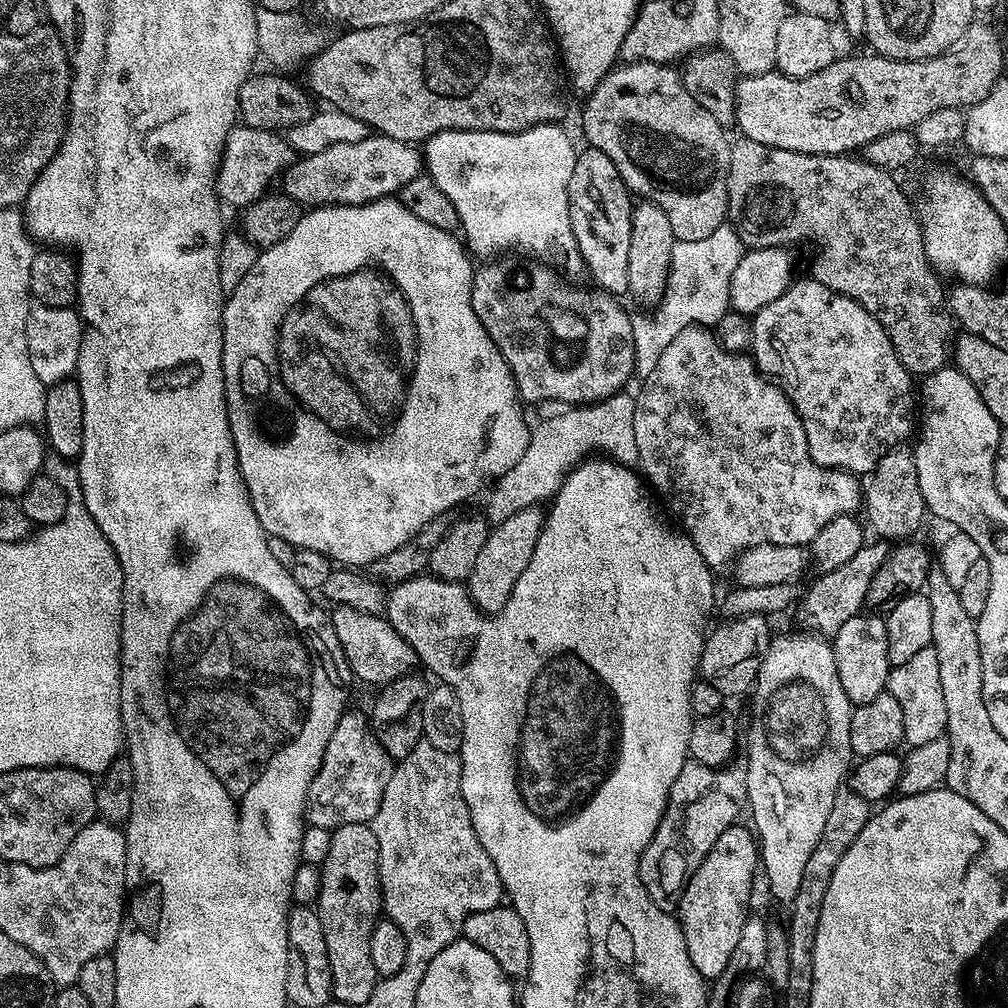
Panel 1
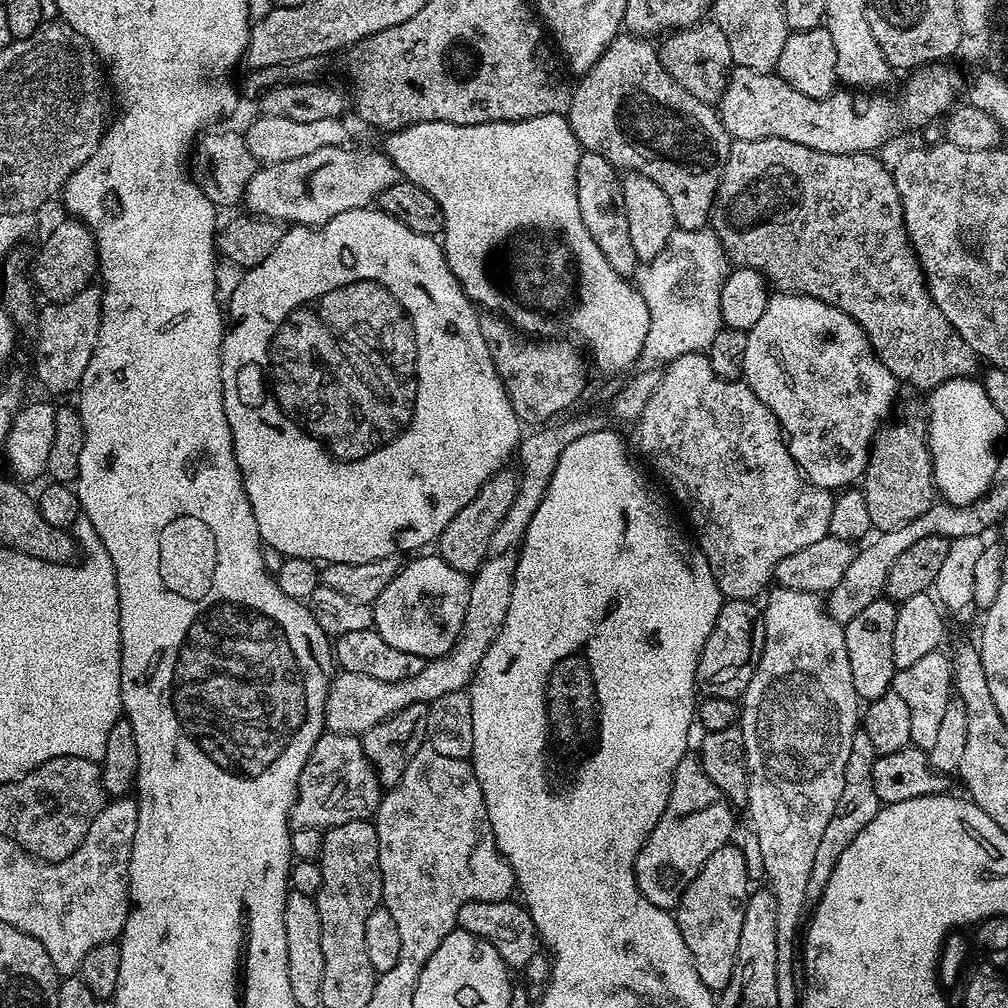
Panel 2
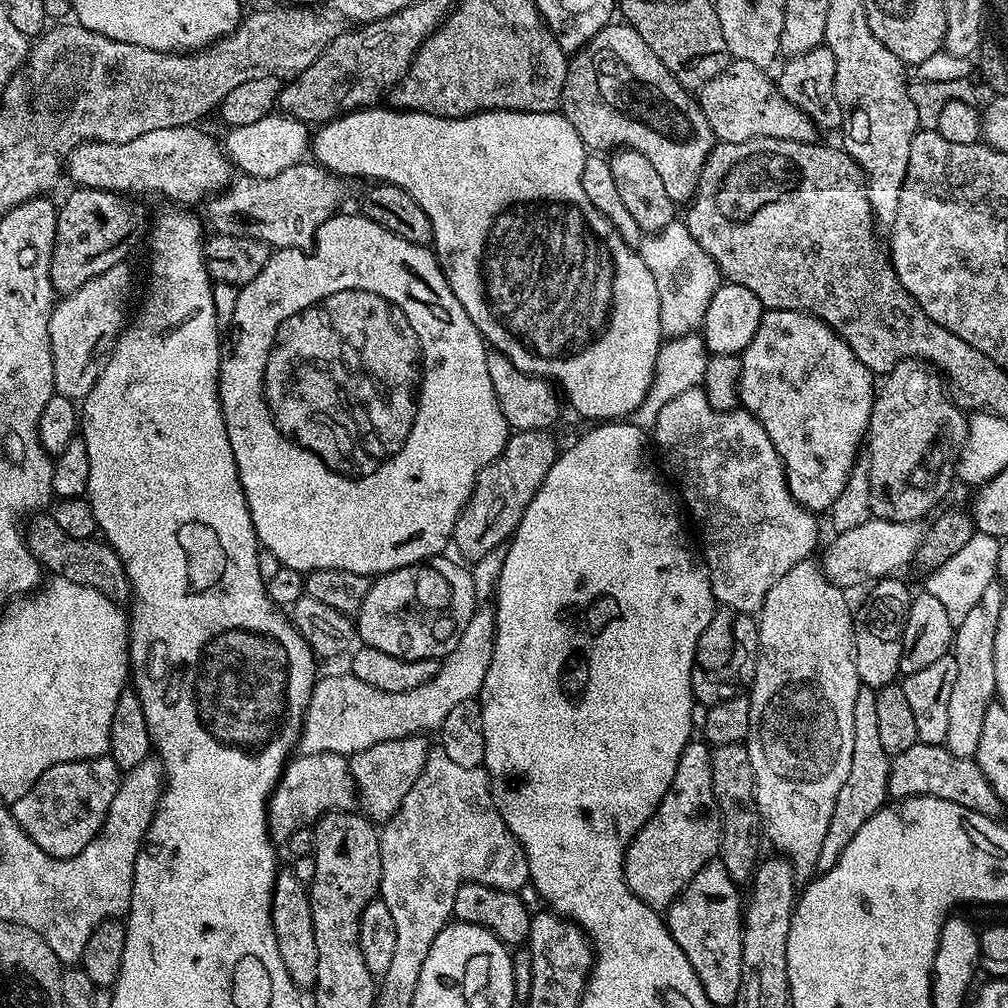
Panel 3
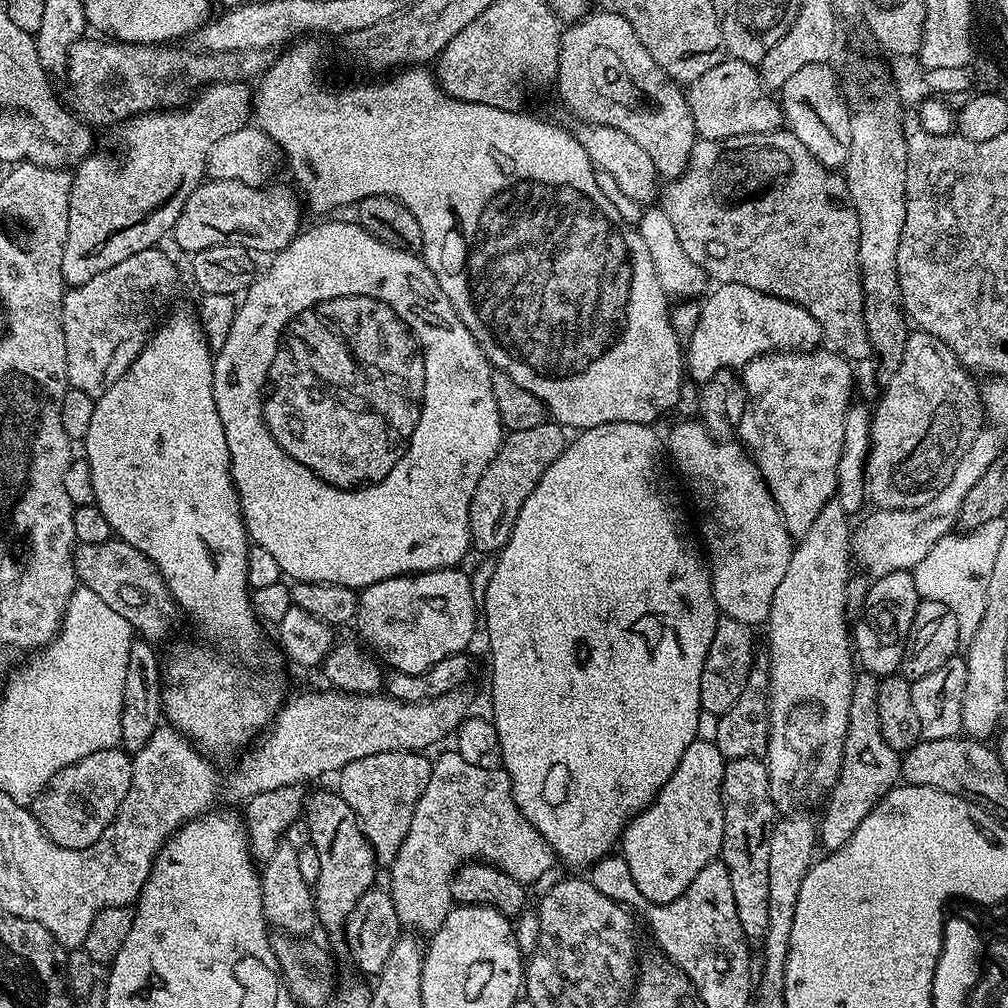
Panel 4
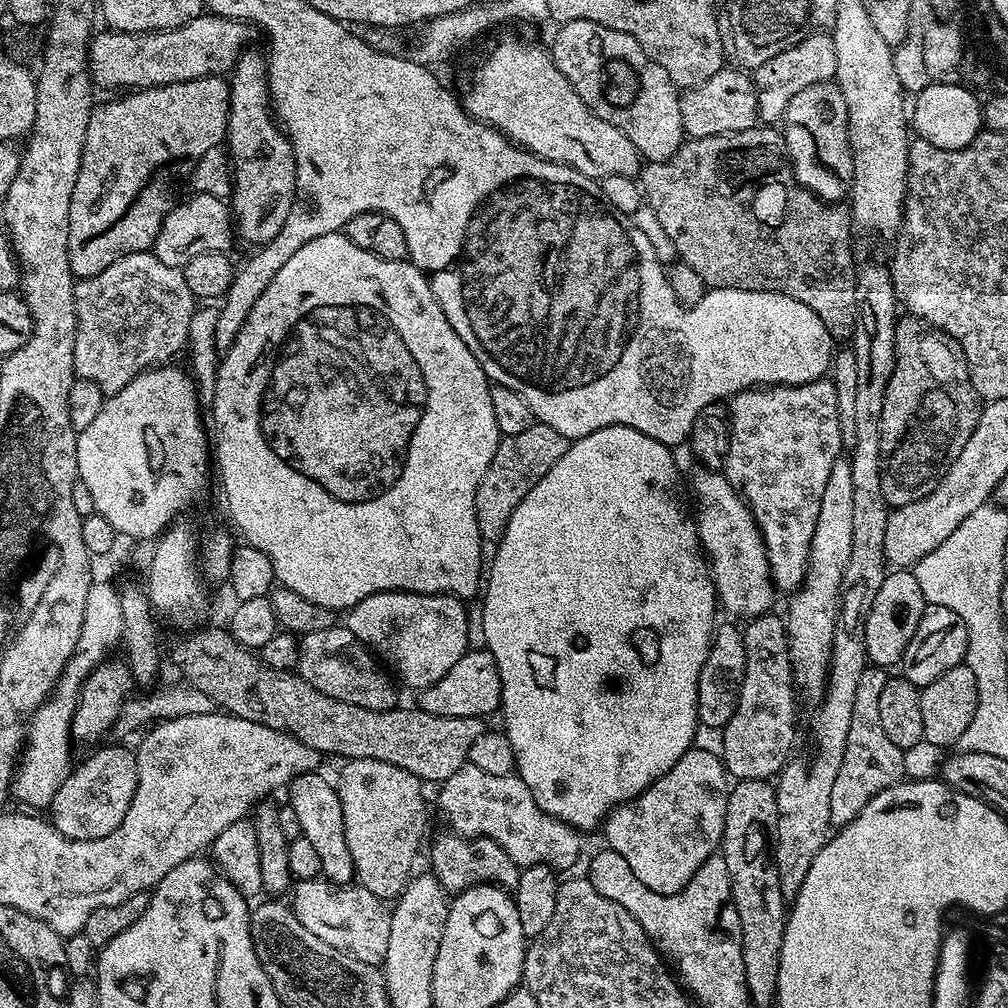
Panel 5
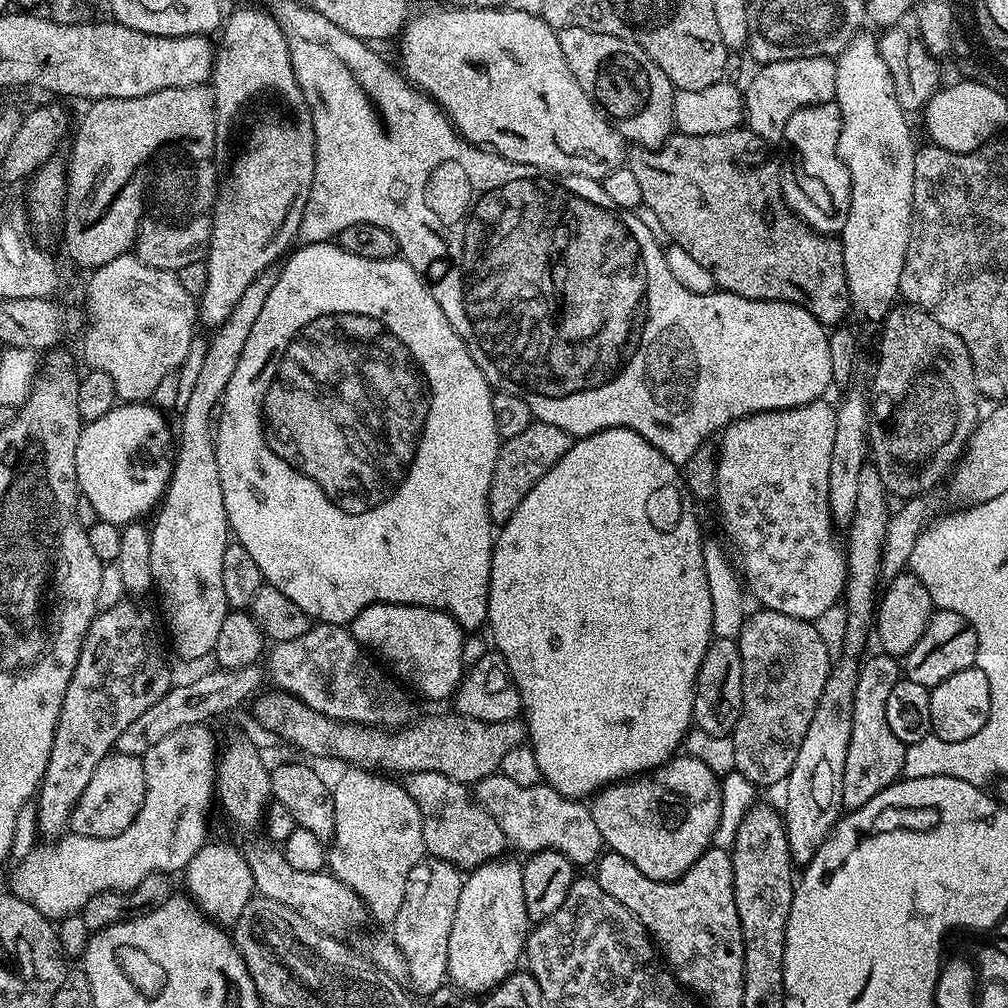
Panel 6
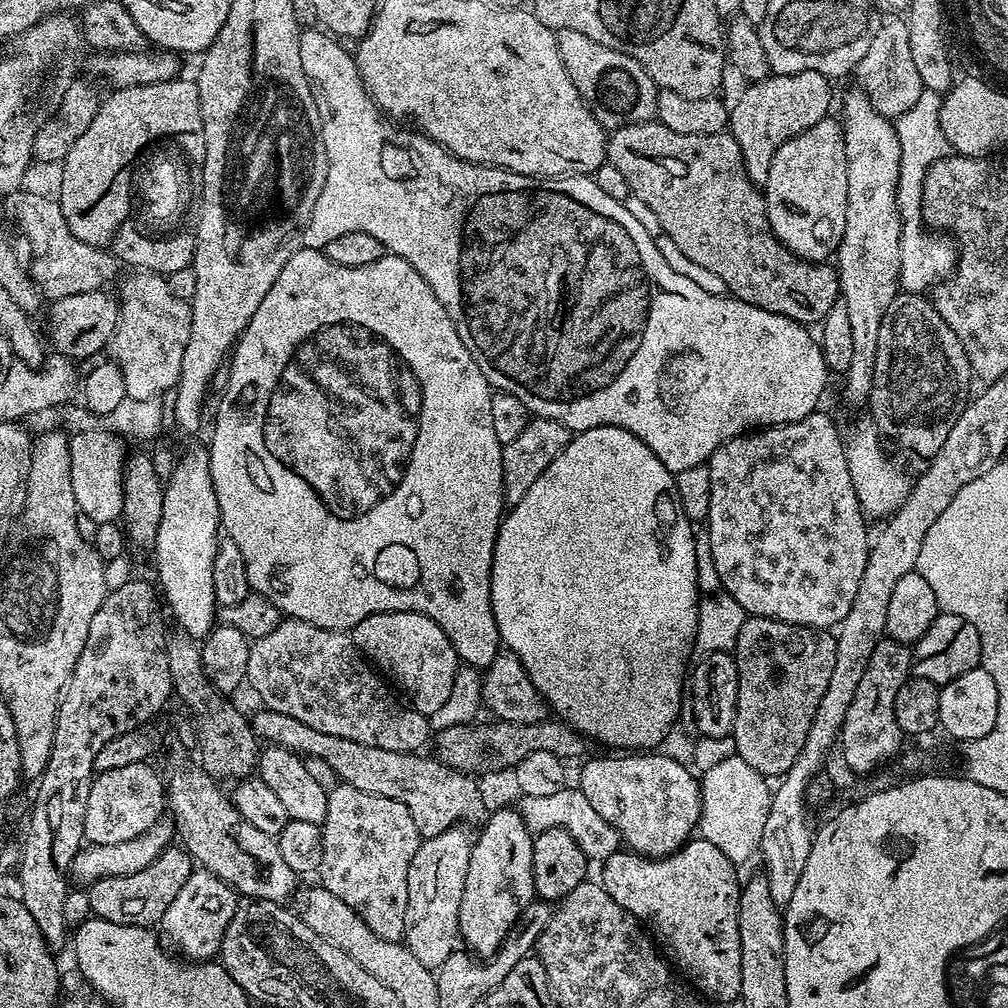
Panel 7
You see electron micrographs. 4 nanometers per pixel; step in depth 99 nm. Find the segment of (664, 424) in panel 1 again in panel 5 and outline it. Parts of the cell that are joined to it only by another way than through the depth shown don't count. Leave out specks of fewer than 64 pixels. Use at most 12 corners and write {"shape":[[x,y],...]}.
{"shape":[[723,471],[690,492],[719,607],[755,618],[778,589],[764,536]]}

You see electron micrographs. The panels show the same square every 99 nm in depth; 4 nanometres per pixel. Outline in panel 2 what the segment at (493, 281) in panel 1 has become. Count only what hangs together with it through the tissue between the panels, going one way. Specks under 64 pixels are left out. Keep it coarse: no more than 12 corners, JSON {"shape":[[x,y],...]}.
{"shape":[[490,311],[486,350],[521,422],[551,421],[583,394],[581,349],[543,342]]}

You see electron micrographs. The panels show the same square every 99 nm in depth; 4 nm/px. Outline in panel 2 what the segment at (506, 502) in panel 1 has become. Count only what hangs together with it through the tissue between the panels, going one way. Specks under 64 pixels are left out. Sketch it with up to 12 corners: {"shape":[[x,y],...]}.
{"shape":[[586,418],[548,424],[521,439],[515,502],[490,538],[491,555],[513,551]]}

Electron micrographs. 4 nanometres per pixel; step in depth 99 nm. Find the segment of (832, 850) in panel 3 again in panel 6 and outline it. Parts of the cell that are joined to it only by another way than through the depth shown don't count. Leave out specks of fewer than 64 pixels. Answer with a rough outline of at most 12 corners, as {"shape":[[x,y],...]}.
{"shape":[[887,654],[861,663],[846,770],[845,809],[902,776],[906,745],[886,723],[902,679]]}

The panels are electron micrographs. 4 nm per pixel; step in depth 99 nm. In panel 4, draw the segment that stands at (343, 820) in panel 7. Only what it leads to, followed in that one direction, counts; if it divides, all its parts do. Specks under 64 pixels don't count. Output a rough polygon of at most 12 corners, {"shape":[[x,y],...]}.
{"shape":[[383,752],[340,769],[380,866],[391,865],[433,761]]}

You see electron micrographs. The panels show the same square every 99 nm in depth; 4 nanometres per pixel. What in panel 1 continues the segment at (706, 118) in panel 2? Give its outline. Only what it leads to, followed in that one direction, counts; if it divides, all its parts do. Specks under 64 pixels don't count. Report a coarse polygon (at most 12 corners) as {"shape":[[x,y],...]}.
{"shape":[[617,63],[584,136],[677,241],[728,214],[732,153],[675,67]]}

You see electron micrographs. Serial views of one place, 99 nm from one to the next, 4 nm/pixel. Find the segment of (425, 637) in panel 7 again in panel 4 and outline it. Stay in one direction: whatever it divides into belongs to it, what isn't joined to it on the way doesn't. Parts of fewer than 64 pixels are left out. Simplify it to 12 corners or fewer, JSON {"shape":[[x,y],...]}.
{"shape":[[459,567],[386,578],[356,601],[392,672],[463,653],[478,612]]}

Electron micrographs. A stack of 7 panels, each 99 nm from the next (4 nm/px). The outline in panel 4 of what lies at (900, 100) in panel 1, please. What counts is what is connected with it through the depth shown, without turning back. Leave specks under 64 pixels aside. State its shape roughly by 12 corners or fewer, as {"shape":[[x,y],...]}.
{"shape":[[720,60],[686,95],[702,140],[775,132],[759,71]]}

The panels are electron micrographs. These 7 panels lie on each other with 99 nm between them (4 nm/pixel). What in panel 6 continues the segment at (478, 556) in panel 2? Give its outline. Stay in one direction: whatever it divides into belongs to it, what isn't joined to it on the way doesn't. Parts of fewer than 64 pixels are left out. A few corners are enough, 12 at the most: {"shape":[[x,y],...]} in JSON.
{"shape":[[533,422],[501,443],[488,513],[502,526],[574,438]]}

